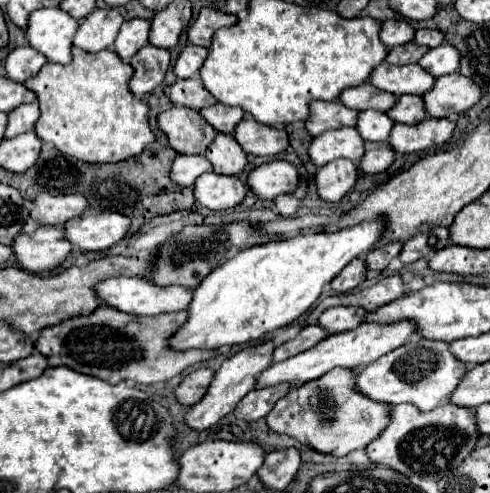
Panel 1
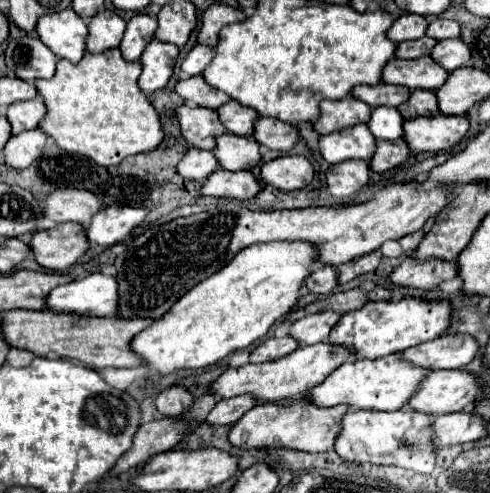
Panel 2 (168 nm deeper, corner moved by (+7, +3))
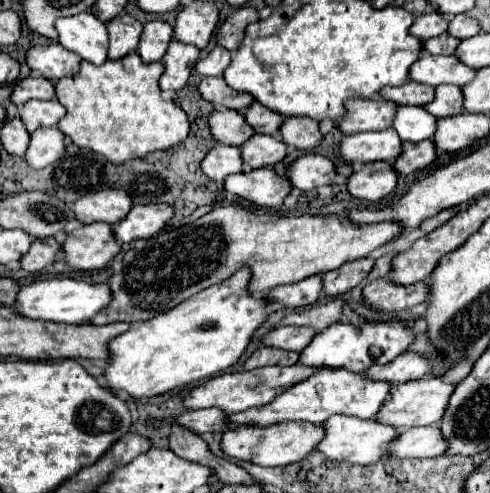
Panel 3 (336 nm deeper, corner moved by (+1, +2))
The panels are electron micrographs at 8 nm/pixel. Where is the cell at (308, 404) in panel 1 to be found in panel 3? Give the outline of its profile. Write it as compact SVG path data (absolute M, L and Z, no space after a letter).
M281 422L279 426L239 426L223 434L221 450L239 460L247 460L259 466L285 466L309 456L323 440L325 428L311 422Z

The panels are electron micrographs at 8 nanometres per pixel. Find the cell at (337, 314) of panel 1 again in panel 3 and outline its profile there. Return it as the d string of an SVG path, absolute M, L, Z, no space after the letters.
M281 326L281 328L275 328L273 332L265 334L263 342L267 346L301 352L311 342L311 338L315 338L315 334L317 334L317 330L311 326Z

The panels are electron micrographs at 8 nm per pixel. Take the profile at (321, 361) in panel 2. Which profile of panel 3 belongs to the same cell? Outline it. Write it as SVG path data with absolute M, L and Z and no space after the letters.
M297 362L293 366L279 366L279 364L275 364L275 366L263 366L263 368L251 370L251 372L219 374L215 378L209 378L205 384L199 384L193 390L189 390L187 396L185 396L185 406L189 410L221 408L227 414L249 410L249 408L261 408L261 406L273 402L287 388L295 386L297 382L303 382L303 380L311 378L315 372L317 372L315 366L303 366L301 362Z

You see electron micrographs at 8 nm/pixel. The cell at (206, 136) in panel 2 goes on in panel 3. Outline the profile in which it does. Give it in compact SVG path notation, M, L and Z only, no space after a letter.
M215 110L209 114L209 130L211 136L227 146L241 146L245 140L225 140L225 138L251 138L251 126L247 126L245 118L235 110Z

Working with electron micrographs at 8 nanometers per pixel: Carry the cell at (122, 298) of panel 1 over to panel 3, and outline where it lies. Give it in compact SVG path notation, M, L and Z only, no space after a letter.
M53 278L53 280L41 280L29 286L23 286L15 310L27 318L39 318L49 322L63 322L63 324L83 324L89 322L95 314L99 314L103 308L109 306L113 298L109 284L89 284L83 280L73 278Z

